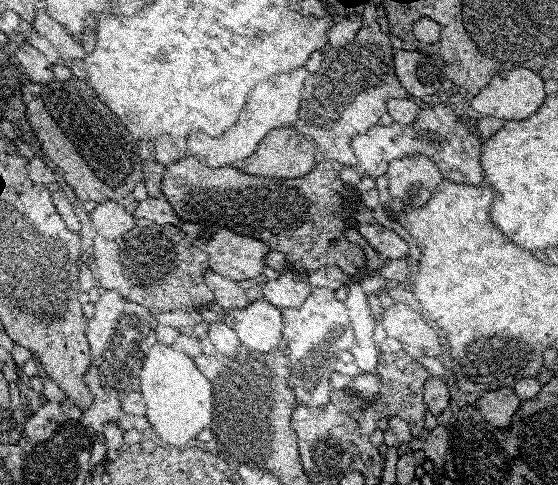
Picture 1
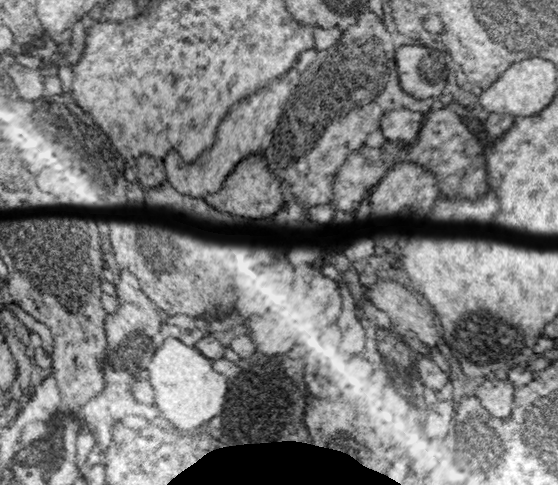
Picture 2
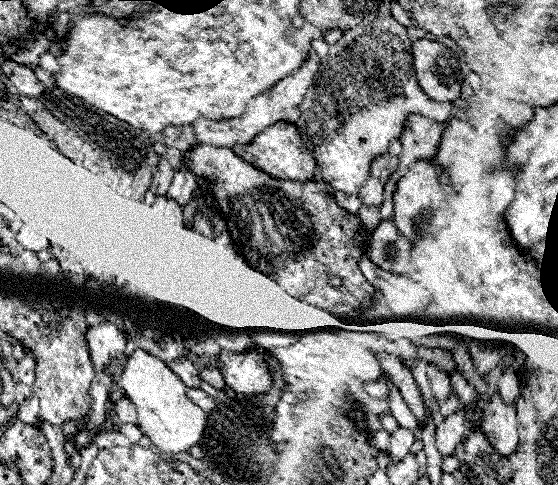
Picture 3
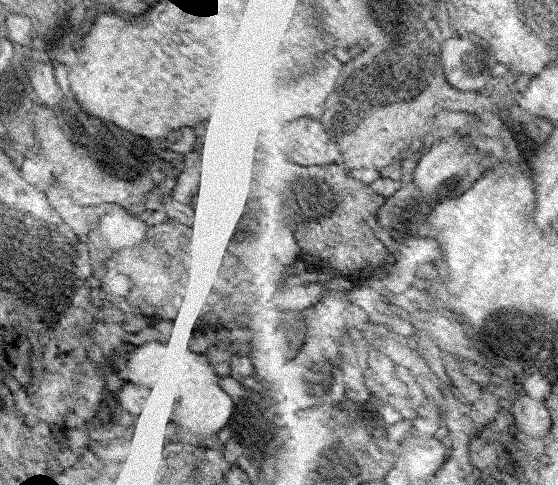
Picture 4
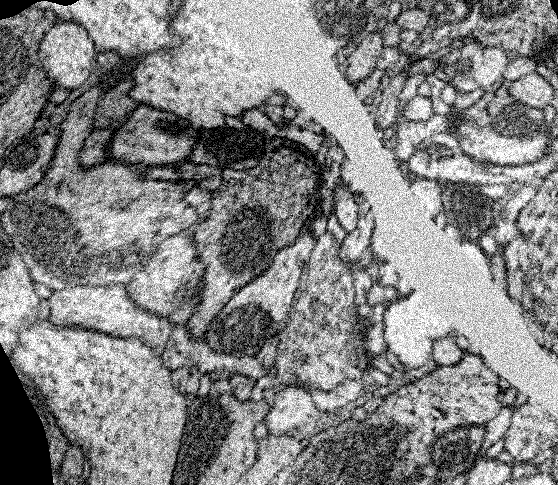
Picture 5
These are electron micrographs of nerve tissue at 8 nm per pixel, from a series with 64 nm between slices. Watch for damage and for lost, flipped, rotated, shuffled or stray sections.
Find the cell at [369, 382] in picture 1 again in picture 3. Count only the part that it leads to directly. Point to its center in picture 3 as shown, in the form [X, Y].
[379, 391]

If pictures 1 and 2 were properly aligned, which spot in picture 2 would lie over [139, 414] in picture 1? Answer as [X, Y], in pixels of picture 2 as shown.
[142, 403]

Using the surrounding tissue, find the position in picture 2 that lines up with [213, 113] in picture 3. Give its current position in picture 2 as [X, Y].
[185, 147]

